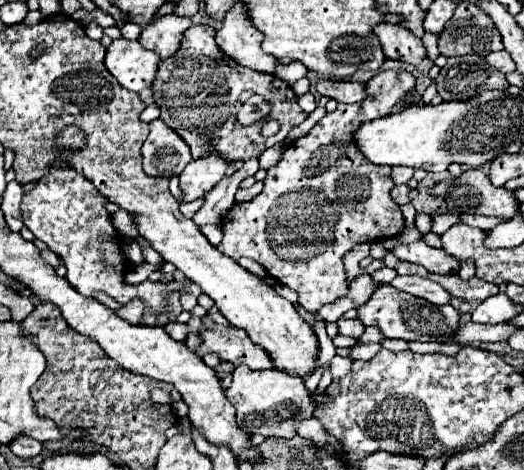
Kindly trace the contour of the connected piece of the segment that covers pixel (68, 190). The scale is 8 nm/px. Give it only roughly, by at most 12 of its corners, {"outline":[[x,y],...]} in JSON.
{"outline":[[67,164],[23,196],[23,224],[83,296],[141,298],[167,324],[167,284],[123,286],[105,196]]}

